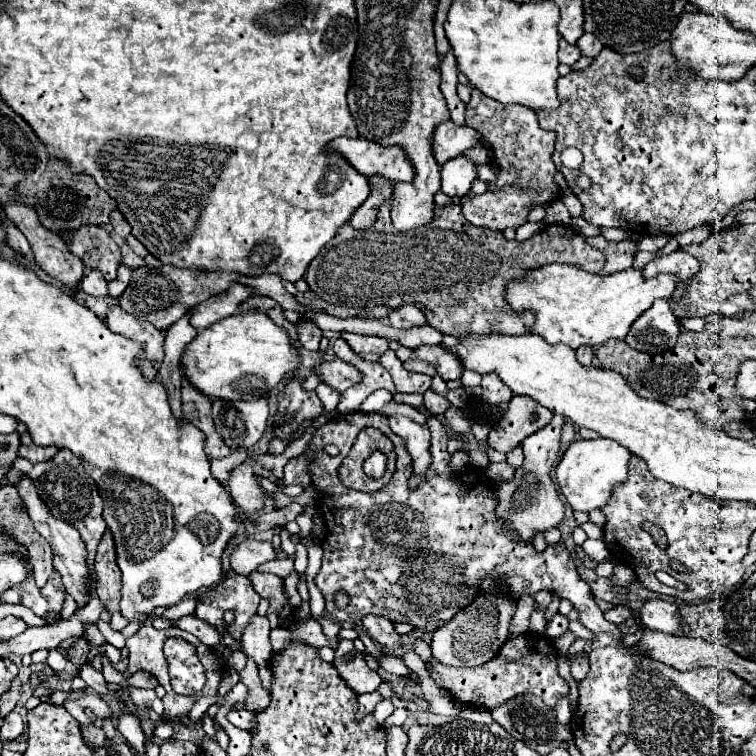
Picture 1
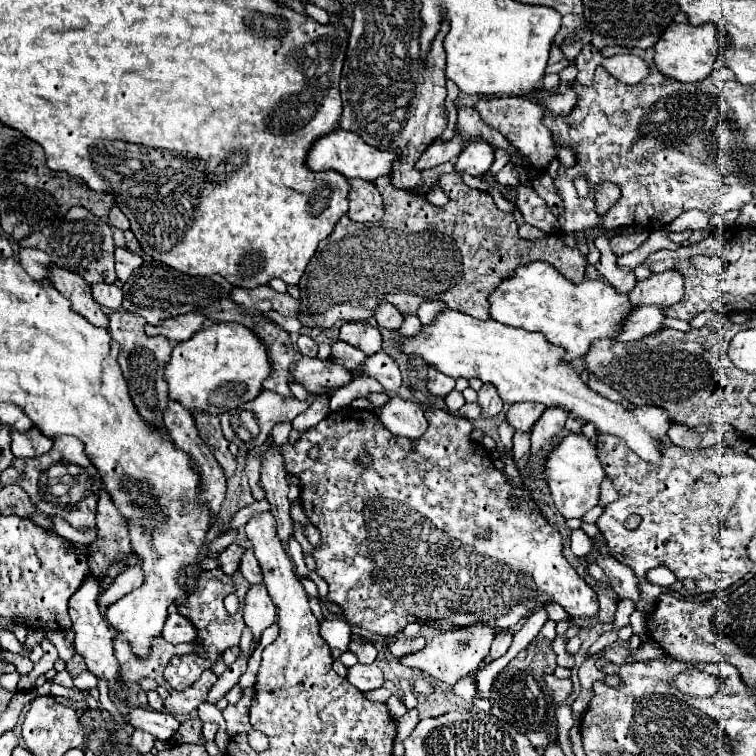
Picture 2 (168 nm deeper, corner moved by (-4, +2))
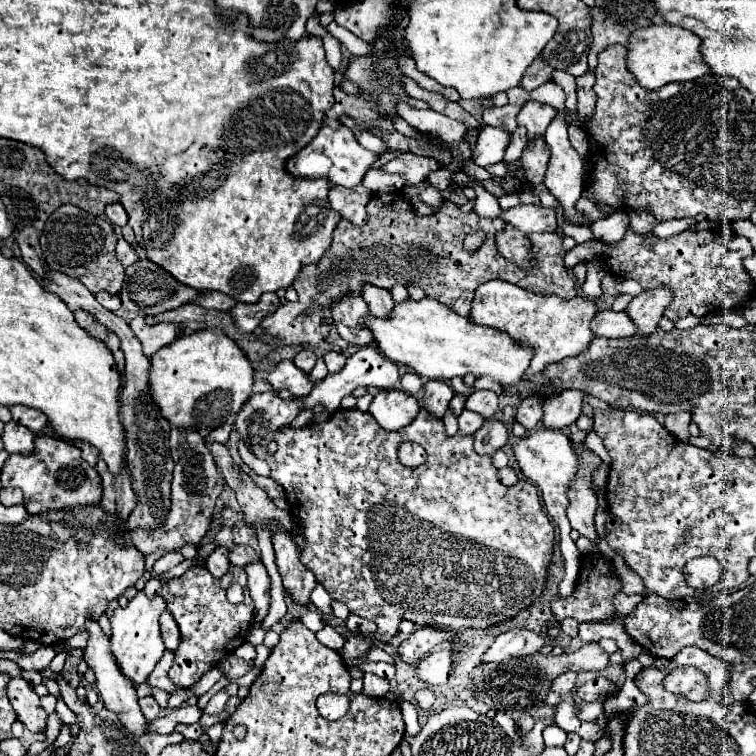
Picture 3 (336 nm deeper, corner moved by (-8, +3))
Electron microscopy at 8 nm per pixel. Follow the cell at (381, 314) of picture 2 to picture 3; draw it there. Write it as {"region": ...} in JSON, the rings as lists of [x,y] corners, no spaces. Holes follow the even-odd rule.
{"region":[[[372,284],[362,286],[362,298],[368,304],[368,310],[378,318],[386,318],[386,314],[394,308],[394,300],[390,292]]]}

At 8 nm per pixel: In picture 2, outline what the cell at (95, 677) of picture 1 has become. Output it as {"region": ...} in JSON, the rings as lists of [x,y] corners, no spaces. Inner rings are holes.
{"region":[[[128,707],[128,723],[134,729],[152,733],[156,739],[162,741],[168,741],[180,727],[180,721],[174,715],[144,707]]]}

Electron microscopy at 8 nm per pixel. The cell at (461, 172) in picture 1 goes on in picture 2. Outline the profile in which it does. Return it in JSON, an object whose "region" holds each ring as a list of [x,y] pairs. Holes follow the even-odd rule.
{"region":[[[468,143],[454,163],[456,173],[468,173],[472,177],[482,177],[494,161],[494,149],[488,143]]]}

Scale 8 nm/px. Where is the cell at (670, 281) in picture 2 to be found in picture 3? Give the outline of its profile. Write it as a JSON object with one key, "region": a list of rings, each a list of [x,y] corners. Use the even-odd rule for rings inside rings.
{"region":[[[664,286],[636,296],[626,308],[628,318],[634,322],[634,336],[648,336],[658,328],[658,320],[664,314],[664,308],[670,304],[670,290]]]}

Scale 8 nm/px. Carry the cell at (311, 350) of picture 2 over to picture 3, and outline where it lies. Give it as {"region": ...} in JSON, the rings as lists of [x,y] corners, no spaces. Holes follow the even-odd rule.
{"region":[[[302,348],[302,350],[296,354],[294,364],[298,366],[298,370],[302,370],[302,372],[306,372],[306,374],[308,374],[308,372],[314,368],[314,364],[316,364],[316,356],[314,356],[314,352],[312,352],[312,350]]]}

